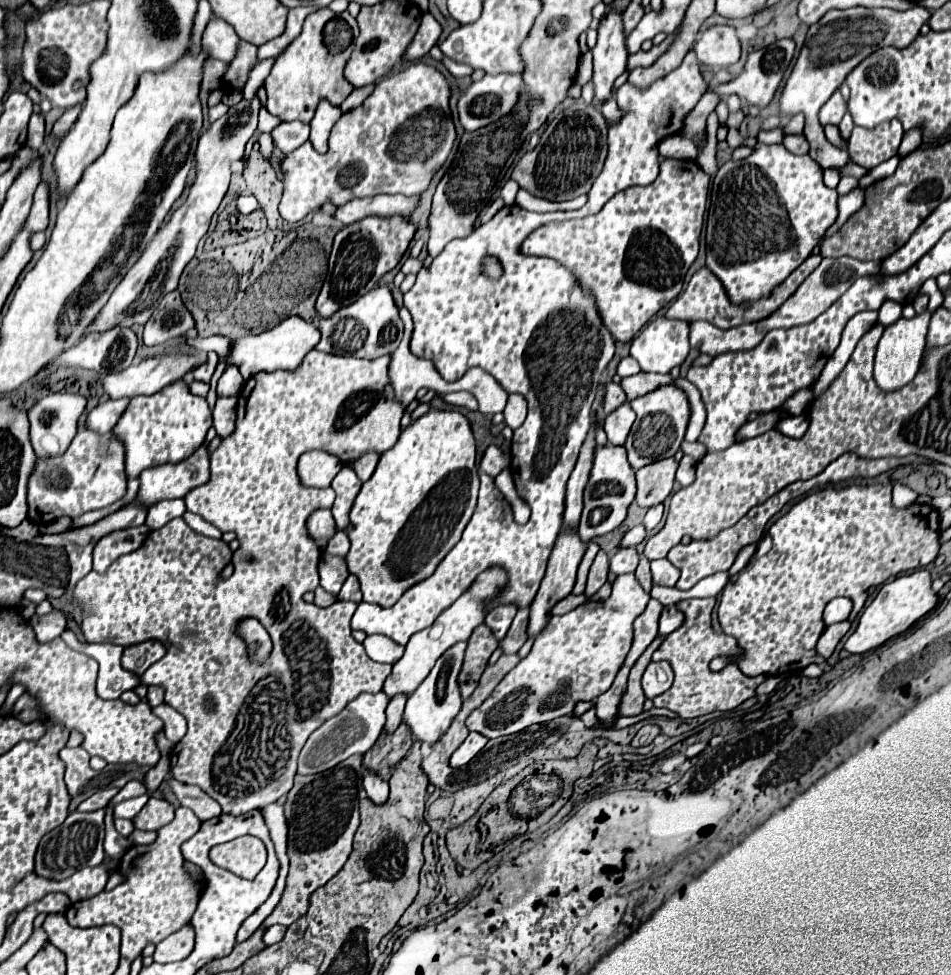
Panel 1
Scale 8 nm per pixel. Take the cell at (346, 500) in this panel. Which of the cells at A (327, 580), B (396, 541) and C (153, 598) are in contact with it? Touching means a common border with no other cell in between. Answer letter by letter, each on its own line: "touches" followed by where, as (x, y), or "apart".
A: apart
B: touches (351, 506)
C: touches (335, 495)

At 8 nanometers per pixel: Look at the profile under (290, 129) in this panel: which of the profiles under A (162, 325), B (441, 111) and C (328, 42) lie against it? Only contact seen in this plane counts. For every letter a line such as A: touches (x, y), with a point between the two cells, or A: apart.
A: apart
B: touches (297, 147)
C: touches (297, 120)

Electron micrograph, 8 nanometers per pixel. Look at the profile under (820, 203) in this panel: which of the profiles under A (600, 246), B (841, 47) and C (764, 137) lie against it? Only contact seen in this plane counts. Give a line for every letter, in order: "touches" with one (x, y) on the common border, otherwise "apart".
A: touches (707, 203)
B: touches (815, 161)
C: touches (769, 144)

